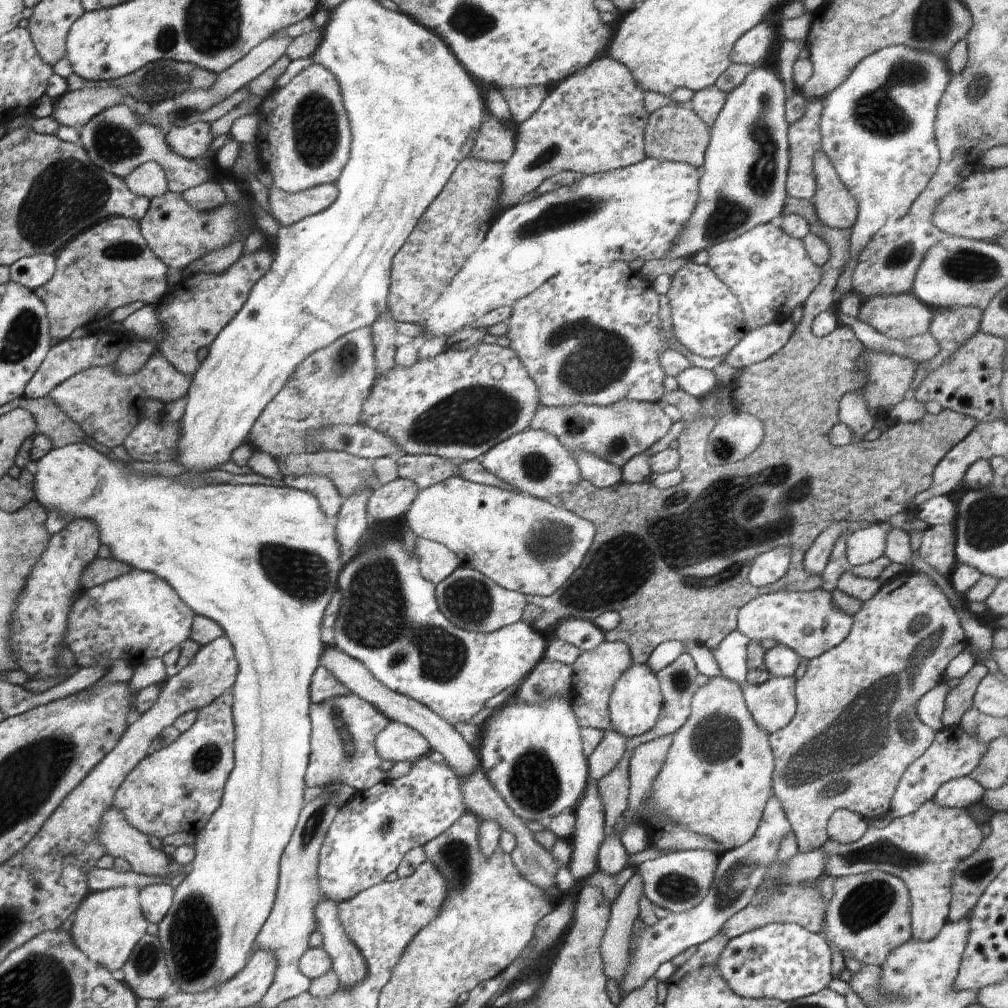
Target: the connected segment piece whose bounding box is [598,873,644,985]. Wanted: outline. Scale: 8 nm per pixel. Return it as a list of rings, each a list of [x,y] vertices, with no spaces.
[[[635,873],[622,889],[618,889],[620,894],[609,906],[610,914],[608,914],[608,925],[606,926],[606,930],[604,930],[604,936],[600,938],[600,946],[598,946],[604,975],[607,978],[616,980],[616,983],[620,985],[622,985],[624,976],[626,976],[626,968],[628,968],[628,964],[630,964],[633,926],[639,917],[639,902],[642,894],[644,894],[642,888],[644,888],[642,878],[640,878],[640,874]]]

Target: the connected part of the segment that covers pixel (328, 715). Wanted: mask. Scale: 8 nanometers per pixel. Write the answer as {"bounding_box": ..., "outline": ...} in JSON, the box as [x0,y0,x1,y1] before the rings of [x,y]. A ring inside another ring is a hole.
{"bounding_box":[305,694,389,791],"outline":[[[356,694],[332,696],[322,703],[311,703],[309,709],[311,721],[311,738],[309,764],[305,773],[305,786],[322,786],[328,784],[342,784],[354,787],[355,791],[366,791],[379,779],[383,778],[380,772],[380,760],[375,750],[376,736],[388,726],[389,719],[383,716],[370,702],[358,698]]]}

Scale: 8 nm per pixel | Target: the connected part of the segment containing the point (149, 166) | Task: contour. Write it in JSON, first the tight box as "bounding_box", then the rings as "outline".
{"bounding_box":[124,161,169,200],"outline":[[[149,161],[140,164],[140,167],[124,180],[132,193],[152,200],[163,196],[169,190],[166,174],[158,161]]]}

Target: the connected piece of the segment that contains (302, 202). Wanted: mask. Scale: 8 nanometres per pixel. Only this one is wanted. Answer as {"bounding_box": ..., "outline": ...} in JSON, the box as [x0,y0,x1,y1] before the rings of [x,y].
{"bounding_box":[268,184,338,226],"outline":[[[320,184],[302,192],[284,192],[278,186],[268,191],[269,206],[280,226],[292,226],[304,218],[328,209],[338,197],[336,184]]]}

